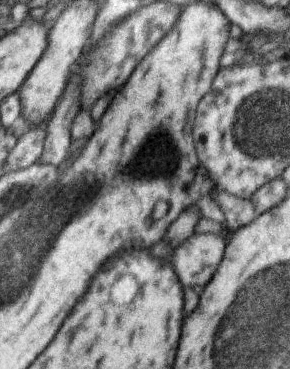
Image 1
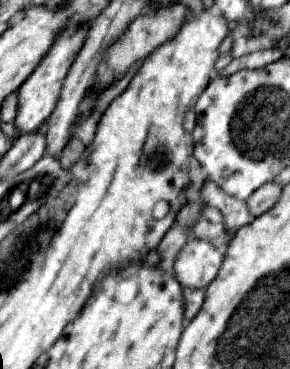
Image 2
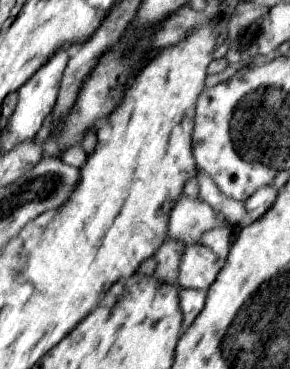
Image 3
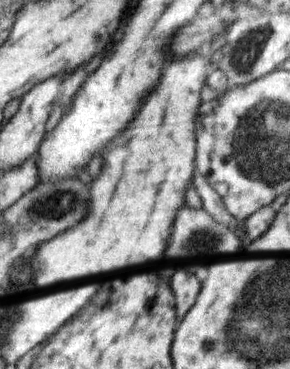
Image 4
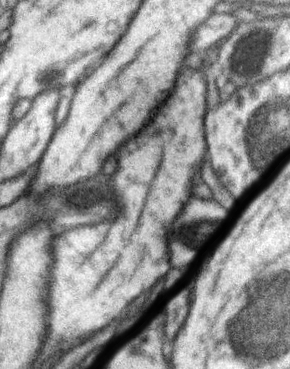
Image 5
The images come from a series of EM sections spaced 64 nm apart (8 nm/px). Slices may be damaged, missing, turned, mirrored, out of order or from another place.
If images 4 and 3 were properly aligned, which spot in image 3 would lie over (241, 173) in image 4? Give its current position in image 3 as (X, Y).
(238, 157)

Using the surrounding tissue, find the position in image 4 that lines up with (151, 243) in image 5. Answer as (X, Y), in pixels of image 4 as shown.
(139, 249)

